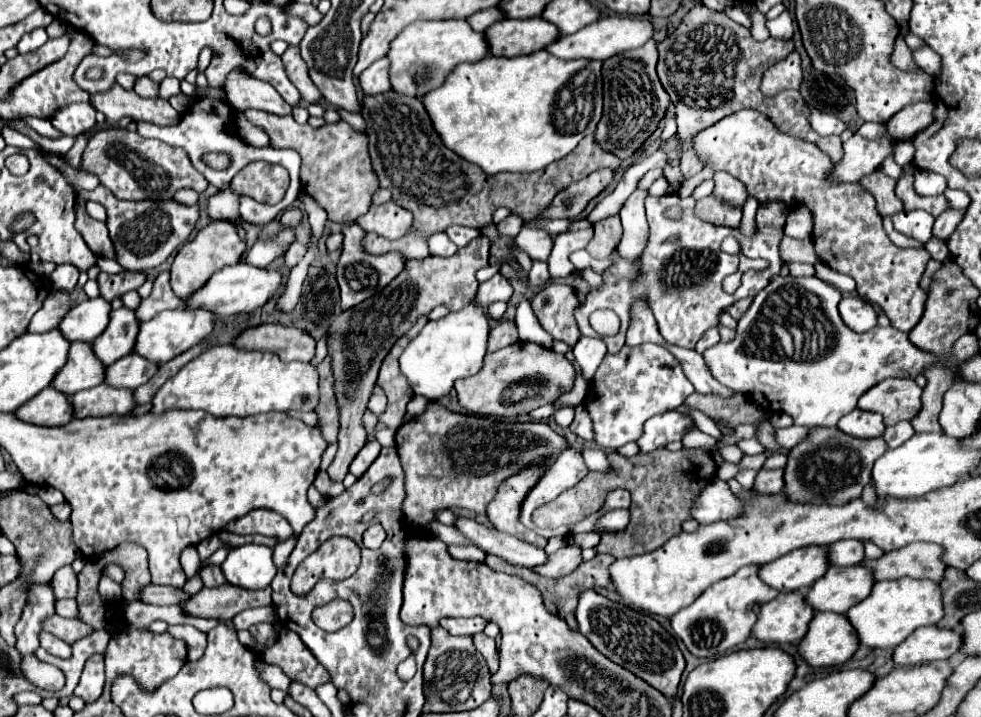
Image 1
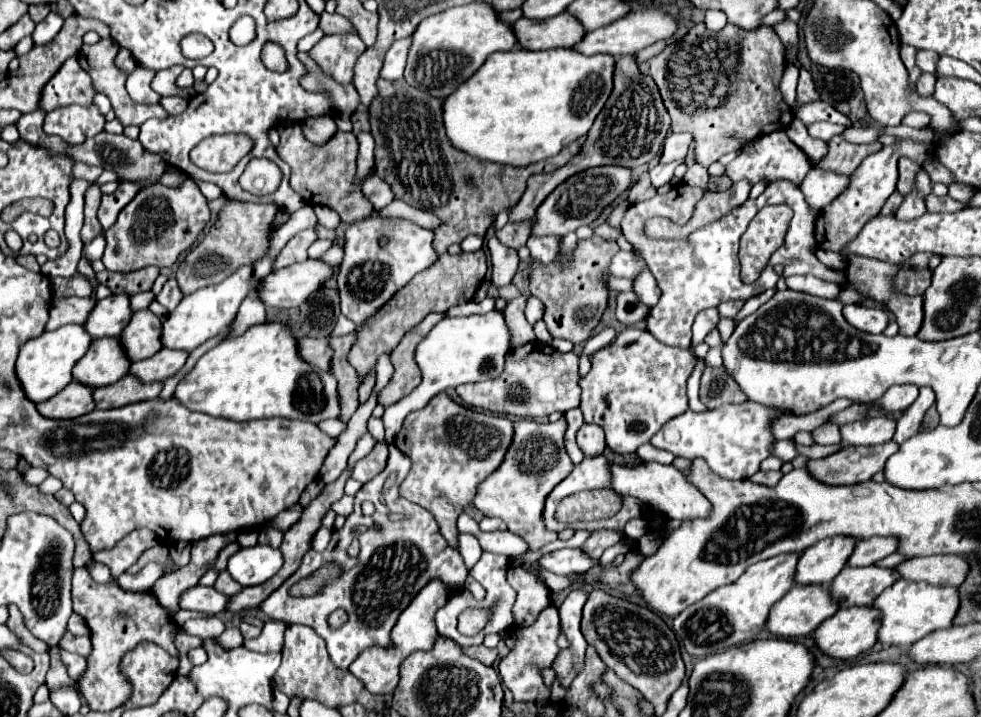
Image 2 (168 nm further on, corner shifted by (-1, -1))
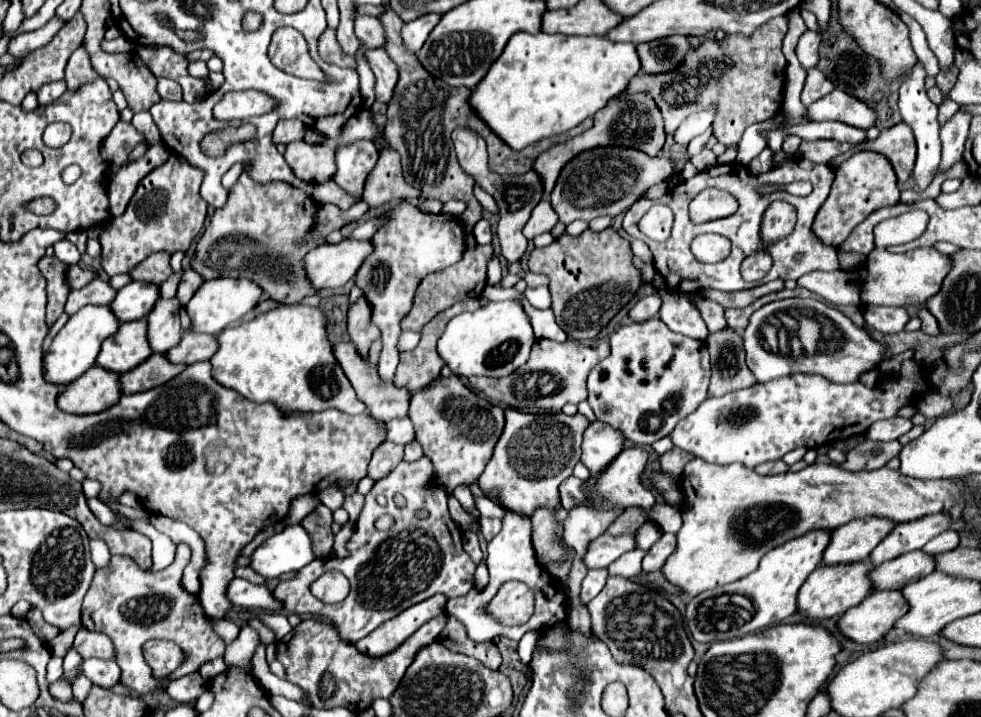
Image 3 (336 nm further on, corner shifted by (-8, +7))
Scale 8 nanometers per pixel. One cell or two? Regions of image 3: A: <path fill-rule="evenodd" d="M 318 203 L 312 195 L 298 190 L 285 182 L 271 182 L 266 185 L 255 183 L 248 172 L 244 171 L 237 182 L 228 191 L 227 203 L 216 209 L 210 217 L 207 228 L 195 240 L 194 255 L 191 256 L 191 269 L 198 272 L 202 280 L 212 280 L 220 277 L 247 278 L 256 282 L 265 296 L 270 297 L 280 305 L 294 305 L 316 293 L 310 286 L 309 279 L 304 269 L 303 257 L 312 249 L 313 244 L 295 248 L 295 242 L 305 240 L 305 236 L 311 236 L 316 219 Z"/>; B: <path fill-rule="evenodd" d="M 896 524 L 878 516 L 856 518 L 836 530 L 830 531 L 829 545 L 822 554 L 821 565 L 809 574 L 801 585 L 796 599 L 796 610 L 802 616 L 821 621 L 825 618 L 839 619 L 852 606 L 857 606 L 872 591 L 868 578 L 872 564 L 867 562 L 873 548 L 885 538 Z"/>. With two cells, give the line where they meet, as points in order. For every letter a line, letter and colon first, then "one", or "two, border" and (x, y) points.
A: one
B: two, border (866, 561), (843, 563), (821, 565)

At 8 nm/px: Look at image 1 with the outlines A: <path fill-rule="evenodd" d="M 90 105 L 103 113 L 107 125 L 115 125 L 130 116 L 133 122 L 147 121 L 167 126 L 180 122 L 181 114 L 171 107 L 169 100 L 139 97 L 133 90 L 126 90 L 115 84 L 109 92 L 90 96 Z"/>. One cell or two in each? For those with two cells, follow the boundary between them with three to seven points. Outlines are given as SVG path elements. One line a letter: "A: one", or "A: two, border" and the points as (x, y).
A: one

